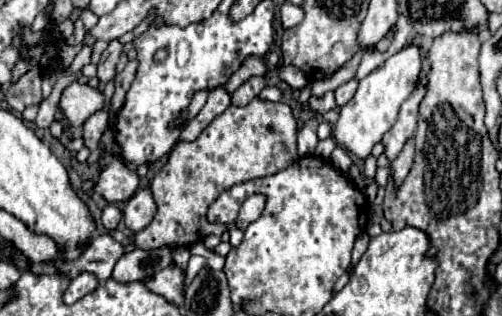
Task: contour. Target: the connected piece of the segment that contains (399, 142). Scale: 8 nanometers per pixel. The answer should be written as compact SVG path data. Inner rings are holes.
M419 83L417 89L413 91L413 95L403 103L397 123L381 139L381 143L385 145L385 157L389 161L393 161L399 155L399 151L403 149L405 141L409 137L413 137L415 127L417 127L417 111L419 111L419 103L421 103L423 95L425 95L425 87Z

